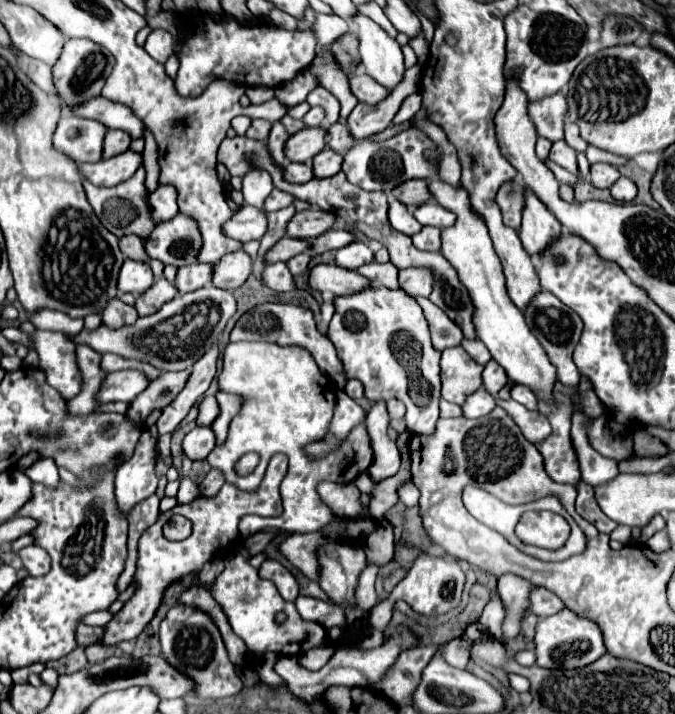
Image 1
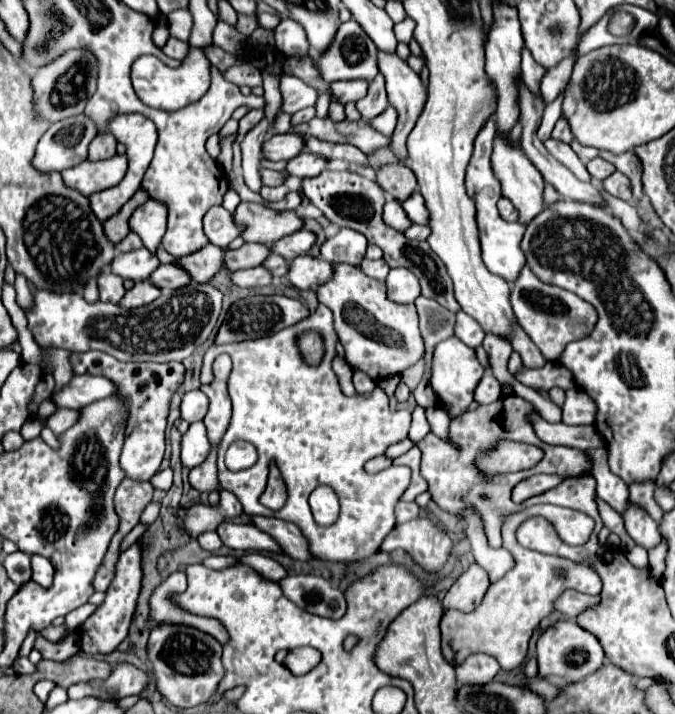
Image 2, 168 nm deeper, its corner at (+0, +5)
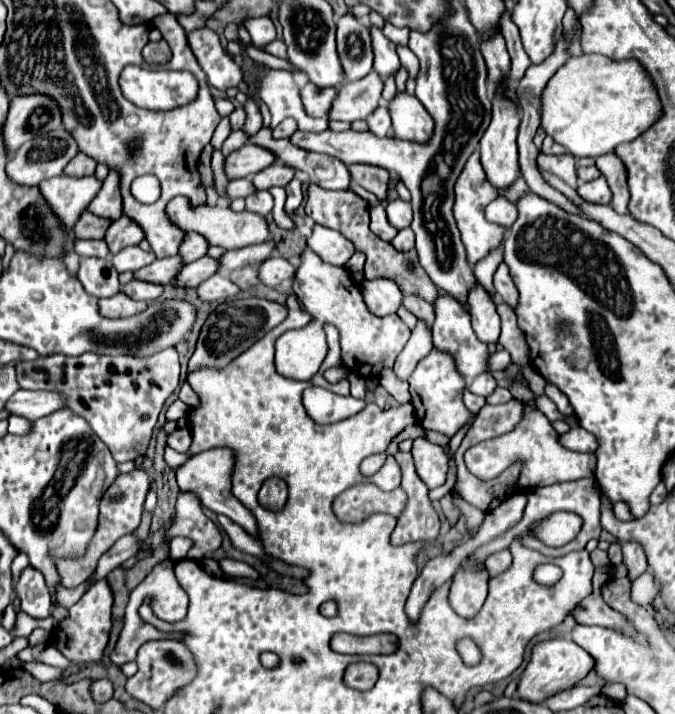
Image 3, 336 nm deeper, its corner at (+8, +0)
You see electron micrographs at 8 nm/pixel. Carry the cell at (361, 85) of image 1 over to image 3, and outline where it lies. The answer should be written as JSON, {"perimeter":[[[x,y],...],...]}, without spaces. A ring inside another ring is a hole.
{"perimeter":[[[313,82],[301,88],[301,100],[305,102],[305,110],[309,110],[311,116],[327,116],[337,94],[337,88],[319,88]]]}

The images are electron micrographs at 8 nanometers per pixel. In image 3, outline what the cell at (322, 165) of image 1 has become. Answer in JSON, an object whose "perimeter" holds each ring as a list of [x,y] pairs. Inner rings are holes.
{"perimeter":[[[275,162],[273,166],[261,170],[261,174],[255,174],[253,184],[257,190],[267,190],[271,186],[287,186],[293,178],[295,178],[295,170],[291,166]]]}

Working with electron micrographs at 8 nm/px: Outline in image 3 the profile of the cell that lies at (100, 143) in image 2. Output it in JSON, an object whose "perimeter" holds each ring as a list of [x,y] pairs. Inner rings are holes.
{"perimeter":[[[79,152],[71,162],[69,166],[65,168],[65,174],[69,176],[89,176],[95,172],[95,166],[97,166],[97,160],[93,160],[91,156]]]}

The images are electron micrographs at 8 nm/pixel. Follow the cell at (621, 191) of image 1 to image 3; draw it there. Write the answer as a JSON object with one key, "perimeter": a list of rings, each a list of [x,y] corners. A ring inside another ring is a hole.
{"perimeter":[[[601,176],[589,184],[579,184],[577,192],[581,194],[581,198],[585,198],[587,202],[599,202],[599,204],[609,204],[613,198],[613,192],[607,184],[607,178]]]}

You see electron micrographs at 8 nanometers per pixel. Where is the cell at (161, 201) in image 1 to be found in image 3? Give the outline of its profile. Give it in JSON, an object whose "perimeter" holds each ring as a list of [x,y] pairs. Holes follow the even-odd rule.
{"perimeter":[[[125,214],[119,220],[115,220],[105,234],[105,242],[109,244],[111,254],[117,254],[127,246],[137,246],[141,240],[145,240],[143,228]]]}

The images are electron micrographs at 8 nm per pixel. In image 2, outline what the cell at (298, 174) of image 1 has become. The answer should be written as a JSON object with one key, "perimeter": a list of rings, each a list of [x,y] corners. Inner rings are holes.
{"perimeter":[[[261,167],[261,179],[263,179],[263,185],[281,185],[285,175],[287,175],[287,173],[277,173],[277,171],[269,171],[269,169]]]}

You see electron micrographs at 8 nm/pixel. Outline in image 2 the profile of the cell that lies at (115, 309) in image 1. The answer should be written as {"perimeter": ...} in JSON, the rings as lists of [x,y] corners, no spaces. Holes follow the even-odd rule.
{"perimeter":[[[105,269],[105,273],[99,273],[97,287],[99,287],[99,299],[101,301],[109,301],[109,303],[115,303],[117,305],[119,299],[125,295],[123,279],[117,277],[111,269]]]}

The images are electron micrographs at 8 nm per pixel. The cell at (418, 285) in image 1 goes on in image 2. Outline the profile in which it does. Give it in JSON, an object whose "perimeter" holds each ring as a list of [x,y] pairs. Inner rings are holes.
{"perimeter":[[[401,267],[391,269],[385,279],[385,285],[387,285],[387,297],[399,305],[413,303],[421,295],[419,281],[409,269],[401,269]]]}

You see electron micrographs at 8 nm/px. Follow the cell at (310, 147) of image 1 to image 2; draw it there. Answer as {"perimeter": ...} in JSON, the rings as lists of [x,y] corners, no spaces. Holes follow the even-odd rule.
{"perimeter":[[[279,133],[263,143],[261,155],[269,161],[289,161],[303,149],[303,137],[297,133]]]}

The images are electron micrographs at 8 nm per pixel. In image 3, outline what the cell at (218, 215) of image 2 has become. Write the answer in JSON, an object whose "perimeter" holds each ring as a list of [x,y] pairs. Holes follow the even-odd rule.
{"perimeter":[[[189,232],[185,236],[185,242],[181,244],[179,254],[185,258],[185,264],[189,264],[189,262],[195,262],[195,260],[203,258],[207,254],[207,250],[209,250],[209,242],[201,234]]]}

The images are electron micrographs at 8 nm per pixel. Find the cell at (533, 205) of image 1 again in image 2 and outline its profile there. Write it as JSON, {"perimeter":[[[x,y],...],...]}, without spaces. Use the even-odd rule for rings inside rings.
{"perimeter":[[[497,135],[495,143],[493,143],[493,155],[491,155],[491,165],[493,165],[493,173],[501,183],[501,193],[503,197],[507,197],[513,205],[517,205],[519,211],[519,221],[523,225],[527,225],[541,209],[545,209],[547,205],[541,199],[543,193],[543,177],[541,173],[537,173],[537,167],[529,161],[529,157],[525,157],[525,153],[521,153],[521,147],[511,143],[507,137]]]}

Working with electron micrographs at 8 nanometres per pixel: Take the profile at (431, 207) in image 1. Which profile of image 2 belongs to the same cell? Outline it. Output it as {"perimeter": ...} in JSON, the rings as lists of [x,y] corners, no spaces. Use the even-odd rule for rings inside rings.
{"perimeter":[[[411,193],[409,199],[405,199],[401,203],[403,211],[407,213],[407,217],[413,221],[413,223],[419,223],[419,225],[427,225],[429,223],[429,213],[425,209],[425,203],[423,203],[423,197],[421,193]]]}

